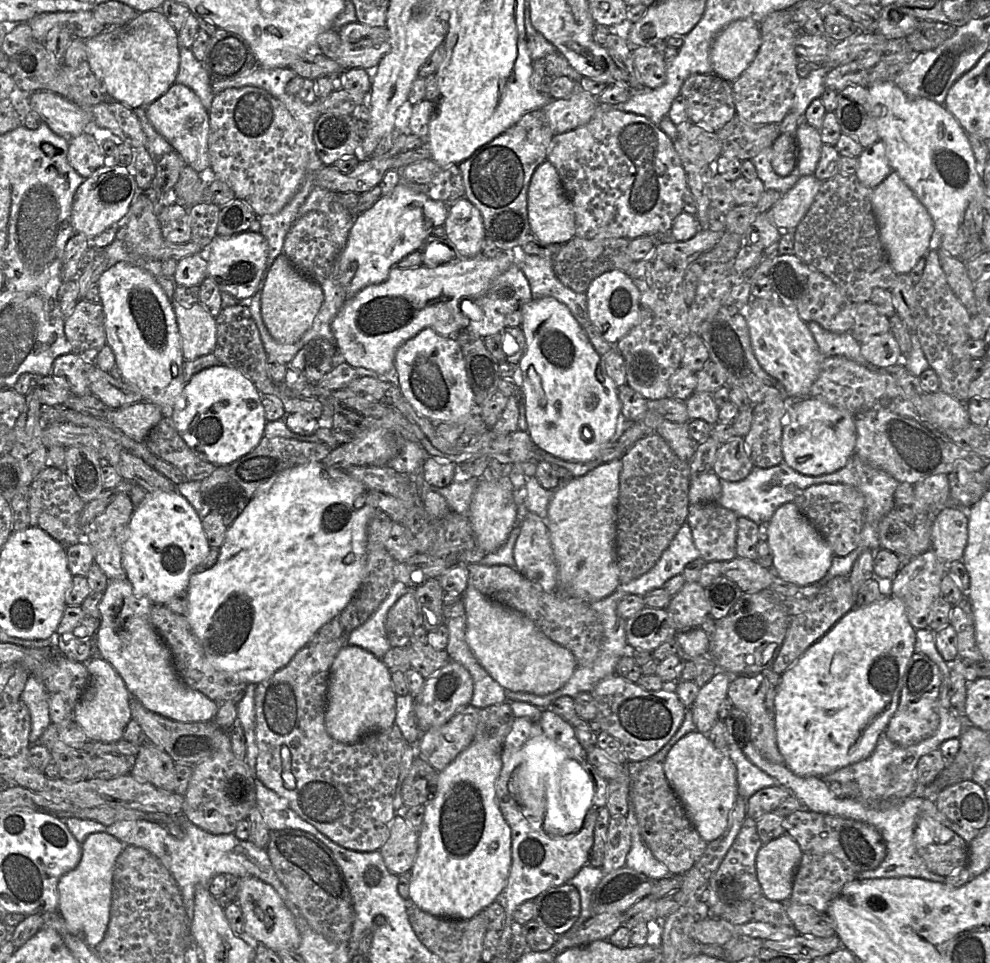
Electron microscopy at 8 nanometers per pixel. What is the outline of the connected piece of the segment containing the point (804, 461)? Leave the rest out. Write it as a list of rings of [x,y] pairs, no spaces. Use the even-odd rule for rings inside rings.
[[[789,397],[783,418],[783,462],[795,471],[810,476],[833,473],[843,468],[854,454],[856,429],[851,415],[810,397]]]

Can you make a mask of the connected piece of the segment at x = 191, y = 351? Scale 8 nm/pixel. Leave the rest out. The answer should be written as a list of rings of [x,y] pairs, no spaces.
[[[175,302],[173,307],[181,337],[181,347],[184,359],[186,361],[193,360],[197,357],[212,353],[217,340],[215,317],[213,317],[200,302],[190,306]]]

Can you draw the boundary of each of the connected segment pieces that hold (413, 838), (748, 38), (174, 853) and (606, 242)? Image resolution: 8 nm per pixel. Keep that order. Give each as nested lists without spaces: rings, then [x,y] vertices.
[[[403,810],[398,811],[390,836],[380,849],[386,867],[397,876],[411,872],[419,848],[419,833],[410,827],[402,814]]]
[[[739,19],[730,23],[712,43],[712,74],[732,83],[755,58],[760,44],[759,24],[754,20]]]
[[[59,816],[66,823],[73,836],[80,843],[92,833],[106,832],[119,839],[125,845],[143,847],[153,853],[161,864],[169,871],[182,894],[187,913],[188,932],[193,918],[194,894],[198,886],[206,886],[217,874],[235,875],[237,877],[255,877],[261,881],[276,882],[284,887],[279,880],[267,851],[257,847],[251,841],[240,840],[233,833],[213,834],[202,830],[183,817],[184,836],[175,838],[158,823],[145,820],[122,820],[104,825],[92,819],[75,816]]]
[[[574,236],[561,245],[550,259],[558,280],[578,293],[585,293],[591,282],[611,270],[628,272],[635,264],[630,255],[630,240],[627,238],[584,239]]]

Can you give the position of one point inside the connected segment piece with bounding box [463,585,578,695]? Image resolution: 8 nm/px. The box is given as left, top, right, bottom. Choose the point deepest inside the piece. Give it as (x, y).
(511, 648)

